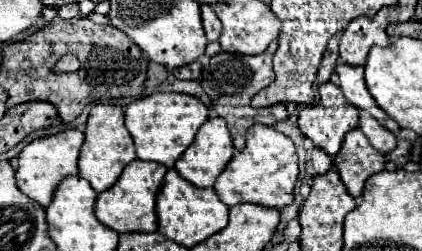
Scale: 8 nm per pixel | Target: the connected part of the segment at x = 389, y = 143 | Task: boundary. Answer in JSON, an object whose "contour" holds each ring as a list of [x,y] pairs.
{"contour":[[[360,111],[360,131],[368,137],[368,141],[372,143],[374,149],[378,149],[380,153],[390,153],[396,147],[396,137],[394,133],[390,133],[388,129],[384,129],[372,115],[368,115],[366,111]]]}

